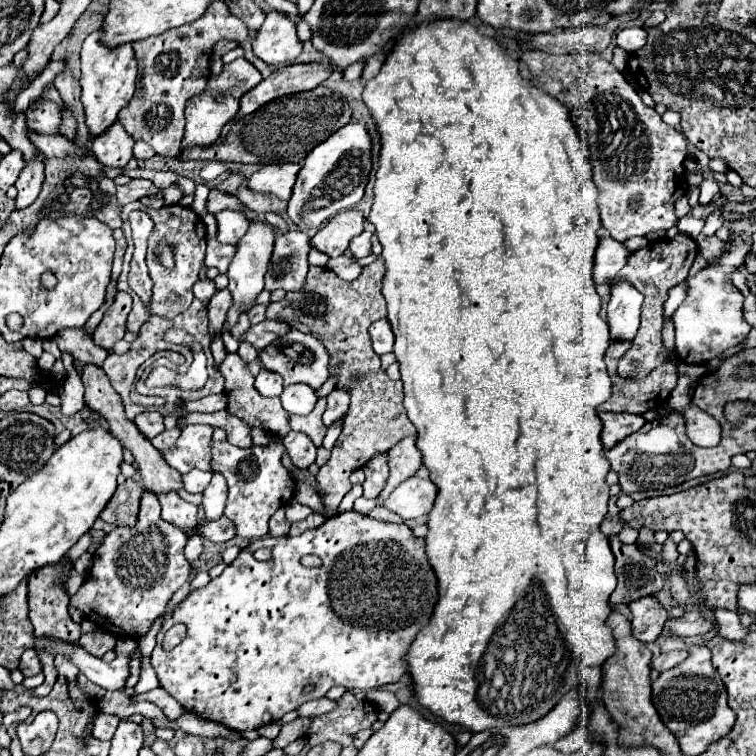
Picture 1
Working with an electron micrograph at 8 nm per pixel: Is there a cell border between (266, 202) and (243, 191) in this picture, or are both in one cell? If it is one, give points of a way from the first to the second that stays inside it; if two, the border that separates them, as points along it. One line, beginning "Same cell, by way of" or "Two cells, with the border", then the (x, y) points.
Same cell, by way of (252, 204)

